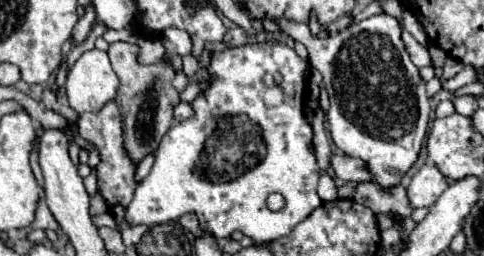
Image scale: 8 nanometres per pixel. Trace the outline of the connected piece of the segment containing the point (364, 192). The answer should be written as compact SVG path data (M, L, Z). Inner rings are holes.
M360 182L356 186L354 200L358 204L366 204L374 214L392 214L392 212L396 212L400 216L412 214L412 206L410 206L404 186L382 190L374 182Z

